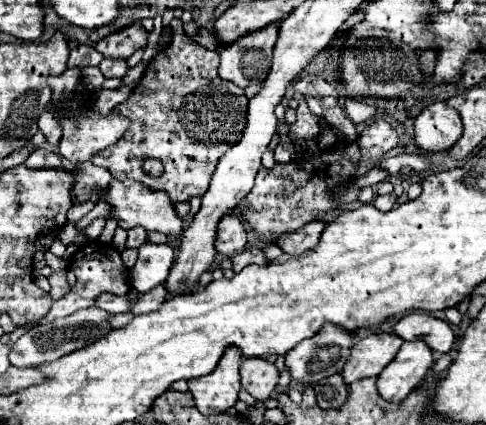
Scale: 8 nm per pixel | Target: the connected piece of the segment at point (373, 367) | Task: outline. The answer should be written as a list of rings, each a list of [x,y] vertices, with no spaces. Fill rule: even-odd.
[[[370,334],[358,340],[340,372],[344,384],[378,376],[378,372],[382,372],[392,362],[402,342],[404,340],[396,334]]]

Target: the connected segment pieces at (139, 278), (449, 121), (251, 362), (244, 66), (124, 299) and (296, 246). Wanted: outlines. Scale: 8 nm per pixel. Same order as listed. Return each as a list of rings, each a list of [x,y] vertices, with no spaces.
[[[142,244],[138,248],[136,266],[132,268],[132,288],[146,294],[166,280],[174,262],[174,250],[168,244]]]
[[[446,102],[428,104],[416,118],[414,142],[422,152],[450,150],[462,136],[462,120],[456,110],[450,110]]]
[[[246,358],[240,366],[240,378],[242,388],[254,400],[268,400],[280,374],[276,366],[264,358]]]
[[[276,24],[250,32],[220,52],[220,78],[240,88],[260,84],[272,66]]]
[[[102,294],[98,296],[98,302],[96,302],[98,308],[110,312],[110,314],[118,314],[118,312],[128,312],[130,310],[130,298],[124,294],[124,296],[114,296],[114,294]]]
[[[320,220],[308,222],[306,226],[298,228],[294,234],[284,234],[280,238],[274,238],[274,244],[282,248],[286,254],[302,254],[306,250],[312,250],[318,244],[324,226],[326,224]]]

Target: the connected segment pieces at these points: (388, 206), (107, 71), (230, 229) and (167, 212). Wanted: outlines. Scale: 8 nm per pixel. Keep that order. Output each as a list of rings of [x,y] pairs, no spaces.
[[[392,192],[392,194],[384,194],[384,196],[376,196],[372,204],[374,204],[376,210],[388,212],[388,210],[392,210],[396,206],[396,202],[398,202],[398,196]]]
[[[104,58],[98,68],[106,78],[122,78],[126,74],[126,62],[114,62],[112,58]]]
[[[230,214],[224,216],[218,224],[218,238],[216,238],[216,250],[224,256],[232,256],[236,252],[242,252],[248,242],[248,230],[240,216]]]
[[[112,180],[106,190],[92,194],[94,204],[100,202],[100,200],[104,200],[112,208],[110,216],[116,218],[118,226],[124,228],[124,230],[130,230],[134,226],[144,226],[148,232],[156,230],[156,232],[162,232],[162,234],[182,234],[182,230],[184,230],[184,220],[174,212],[170,198],[166,198],[166,194],[162,194],[162,192],[146,190],[146,186],[142,186],[140,182]]]

